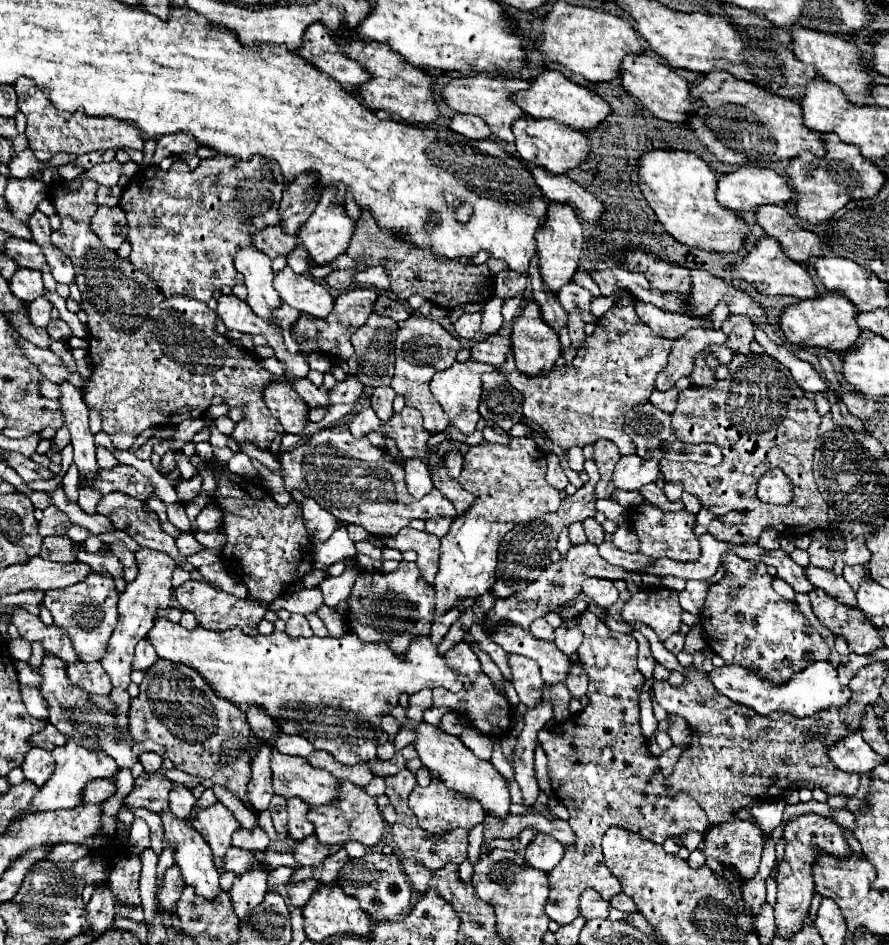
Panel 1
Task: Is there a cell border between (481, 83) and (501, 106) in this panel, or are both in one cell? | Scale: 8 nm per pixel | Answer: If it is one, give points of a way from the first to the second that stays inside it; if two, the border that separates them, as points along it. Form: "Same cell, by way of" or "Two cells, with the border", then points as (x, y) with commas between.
Same cell, by way of (494, 98)

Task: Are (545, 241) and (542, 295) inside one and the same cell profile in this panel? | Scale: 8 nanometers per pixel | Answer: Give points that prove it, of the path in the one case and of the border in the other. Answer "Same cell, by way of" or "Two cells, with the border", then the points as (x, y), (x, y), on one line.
Two cells, with the border (535, 255), (539, 260), (538, 270), (540, 271), (541, 279), (546, 283), (546, 286), (548, 286), (548, 288), (555, 295), (557, 295)

